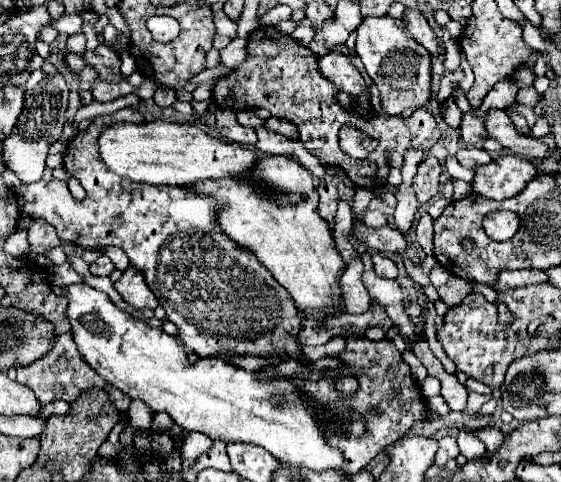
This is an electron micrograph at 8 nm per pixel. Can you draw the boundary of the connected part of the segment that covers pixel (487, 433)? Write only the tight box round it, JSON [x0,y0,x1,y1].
[474,428,504,456]

